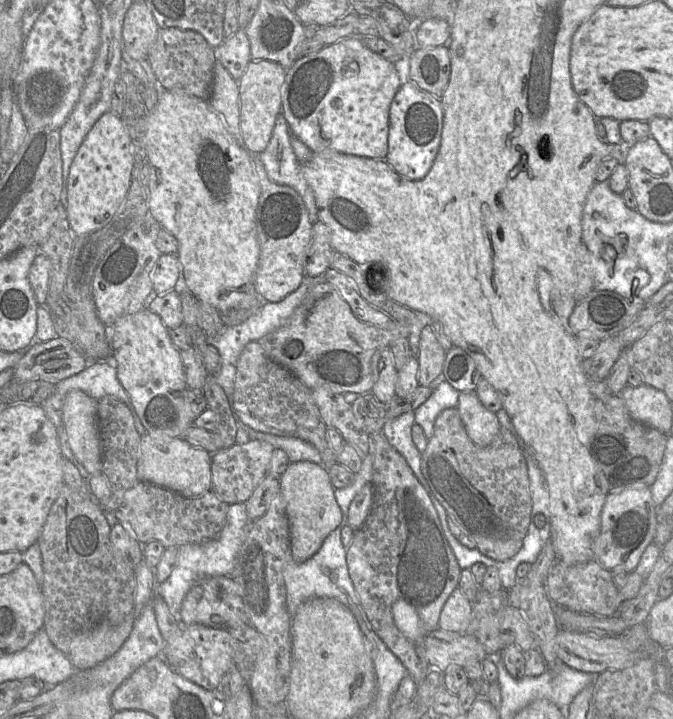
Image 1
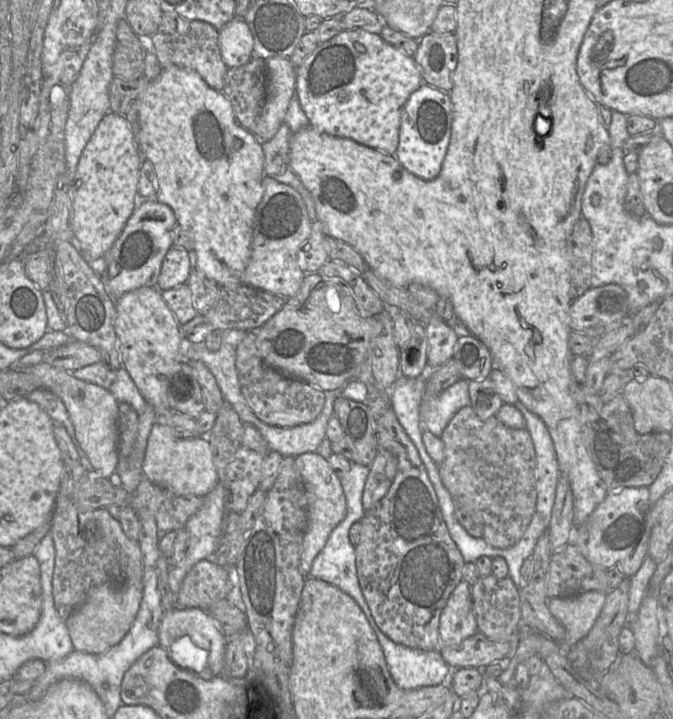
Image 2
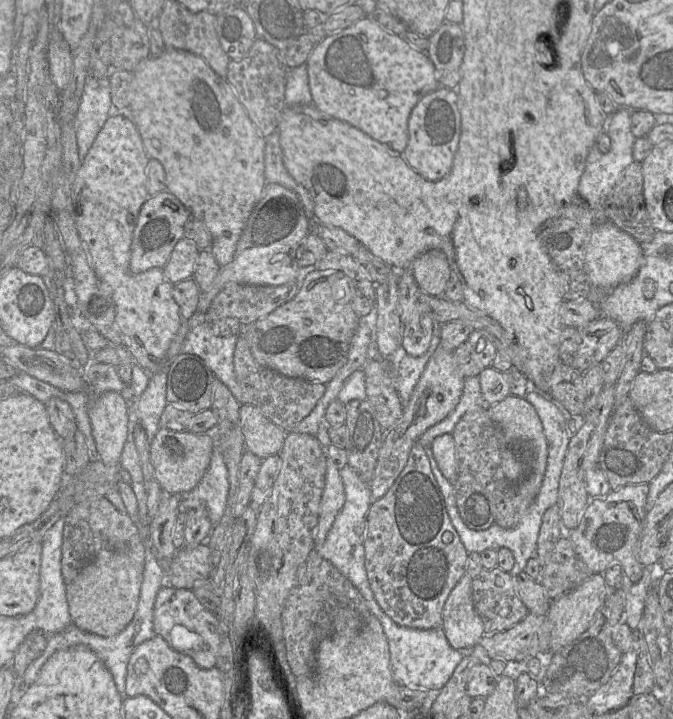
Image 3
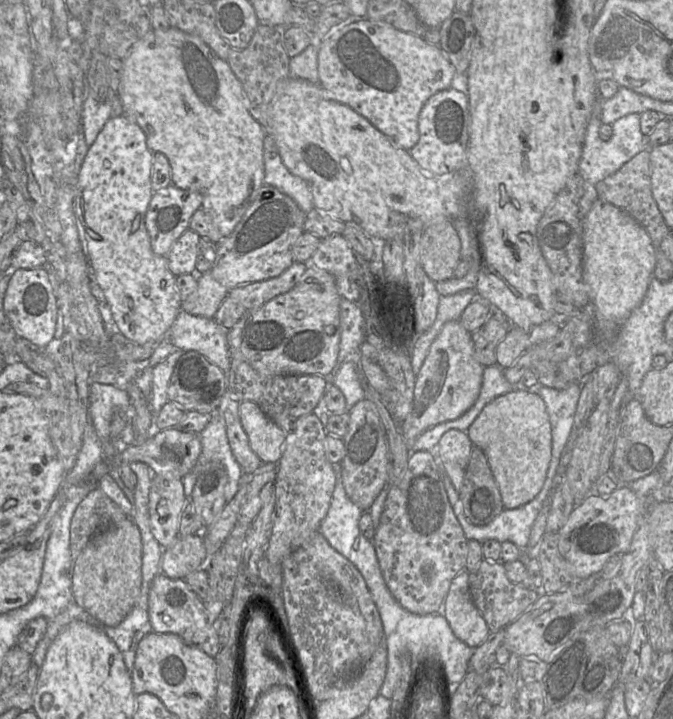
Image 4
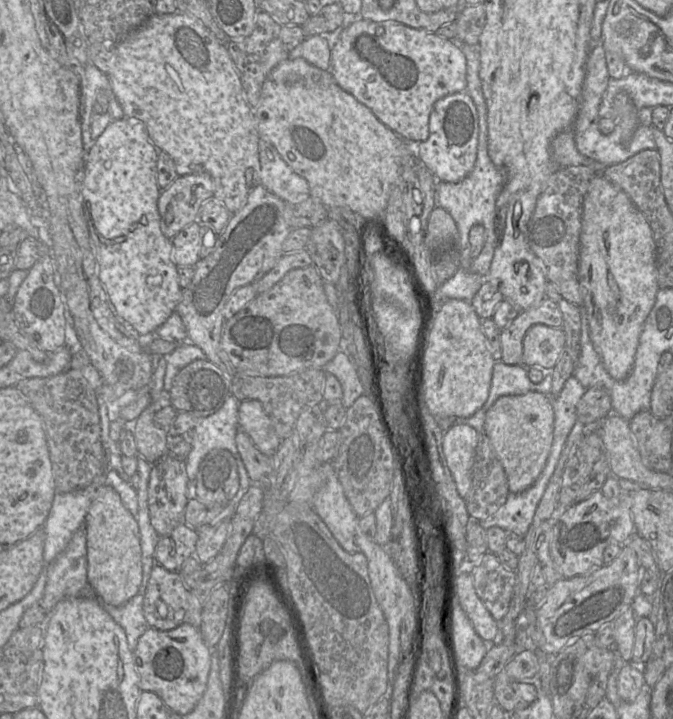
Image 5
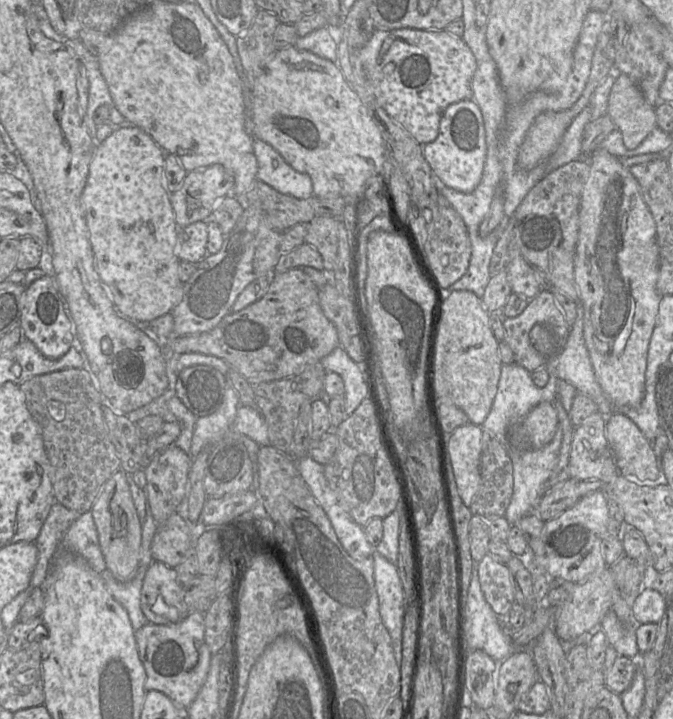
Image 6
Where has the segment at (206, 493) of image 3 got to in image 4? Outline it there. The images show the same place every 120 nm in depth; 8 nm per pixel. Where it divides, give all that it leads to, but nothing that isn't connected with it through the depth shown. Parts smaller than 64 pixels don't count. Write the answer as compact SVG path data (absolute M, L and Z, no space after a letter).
M218 412L210 414L209 423L199 433L202 445L201 454L194 468L182 478L183 490L185 496L190 498L202 466L210 461L219 461L224 465L228 476L225 498L229 502L237 493L240 478L244 472L230 448L224 418Z

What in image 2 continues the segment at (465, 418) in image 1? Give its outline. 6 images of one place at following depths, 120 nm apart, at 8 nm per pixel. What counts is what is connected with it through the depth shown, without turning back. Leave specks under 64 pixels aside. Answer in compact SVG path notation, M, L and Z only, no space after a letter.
M489 377L481 381L470 381L469 396L471 406L482 420L495 416L503 404L494 383Z

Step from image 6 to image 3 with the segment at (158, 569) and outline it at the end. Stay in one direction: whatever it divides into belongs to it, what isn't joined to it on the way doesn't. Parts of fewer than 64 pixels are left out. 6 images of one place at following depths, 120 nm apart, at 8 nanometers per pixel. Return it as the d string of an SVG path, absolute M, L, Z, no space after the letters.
M165 581L154 604L154 632L165 639L174 650L191 657L200 668L211 669L216 666L220 623L218 617L200 603L192 589L176 589Z

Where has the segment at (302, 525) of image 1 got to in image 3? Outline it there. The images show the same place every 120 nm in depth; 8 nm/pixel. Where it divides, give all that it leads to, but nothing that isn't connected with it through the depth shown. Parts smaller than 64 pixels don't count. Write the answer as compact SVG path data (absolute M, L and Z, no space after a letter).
M327 459L325 486L321 498L318 524L314 529L314 549L320 548L334 520L345 503L345 489L337 469Z

